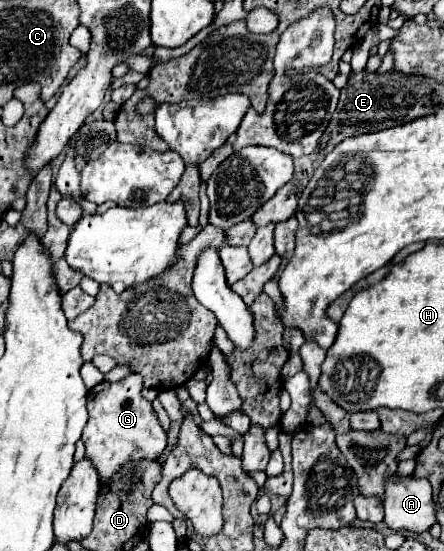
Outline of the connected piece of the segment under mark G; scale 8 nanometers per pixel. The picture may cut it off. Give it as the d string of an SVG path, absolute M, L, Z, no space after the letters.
M133 373L117 383L99 383L87 395L87 409L89 421L83 429L83 443L85 443L85 457L93 461L93 467L99 473L101 487L107 487L113 473L121 469L127 461L141 461L141 459L159 459L165 445L167 435L159 425L159 419L153 411L153 405L141 395L141 375Z

